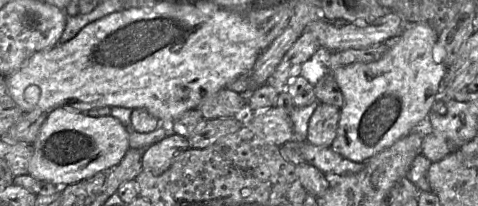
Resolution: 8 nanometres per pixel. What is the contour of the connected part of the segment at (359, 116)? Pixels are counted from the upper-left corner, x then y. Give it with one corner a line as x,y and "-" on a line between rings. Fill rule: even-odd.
407,24
401,34
399,34
397,37
389,42
382,43
387,44
388,49
384,56
378,61
371,63
355,63
348,66
339,67
331,71
327,67
327,74
331,74
334,77
335,81
342,91
345,100
345,103
340,110
340,119
338,123
336,137
332,143
332,146
329,148
333,149
336,153
338,153
345,159
356,163
364,163
372,156
392,146
399,139
407,136
412,130
414,130
422,121
424,121
428,117
429,112
431,111
431,108
435,100
437,99
437,93
440,91
440,85
448,70
446,65
441,62
441,50
440,46
437,43
438,38
439,34
433,28
426,24

